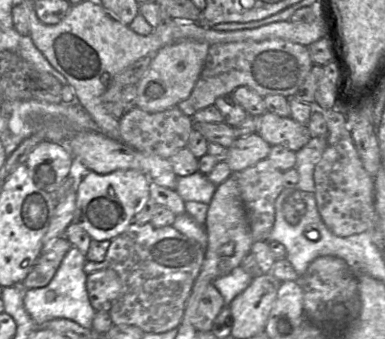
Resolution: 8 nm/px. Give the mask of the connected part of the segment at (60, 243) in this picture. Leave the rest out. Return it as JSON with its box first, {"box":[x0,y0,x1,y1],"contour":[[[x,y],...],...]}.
{"box":[22,236,71,290],"contour":[[[65,236],[55,239],[43,250],[29,274],[22,281],[22,289],[28,290],[48,285],[71,247],[71,243]]]}

